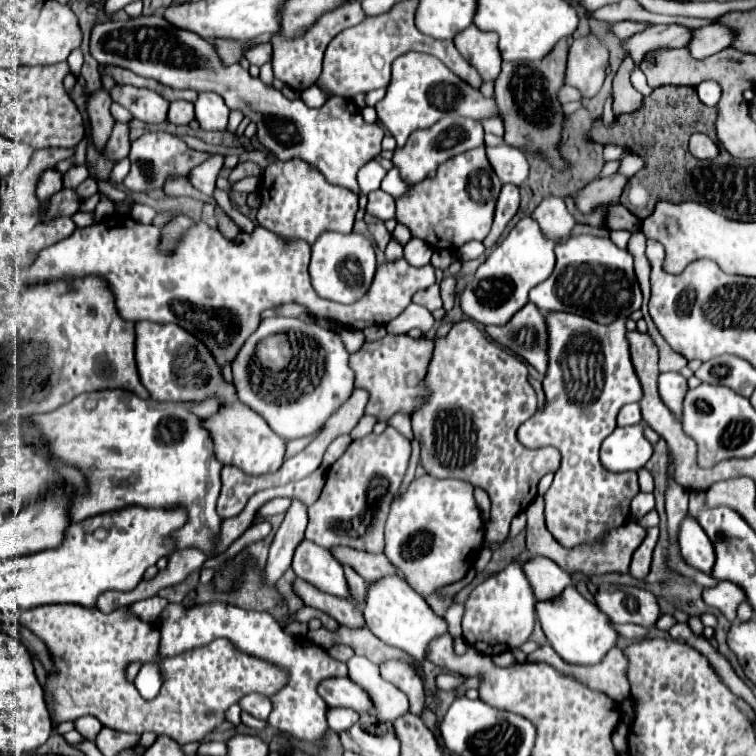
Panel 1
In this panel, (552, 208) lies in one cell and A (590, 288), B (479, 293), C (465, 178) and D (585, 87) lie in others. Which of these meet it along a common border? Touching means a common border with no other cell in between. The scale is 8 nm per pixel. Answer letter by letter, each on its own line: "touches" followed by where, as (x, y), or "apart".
A: touches (564, 238)
B: touches (541, 230)
C: apart
D: apart

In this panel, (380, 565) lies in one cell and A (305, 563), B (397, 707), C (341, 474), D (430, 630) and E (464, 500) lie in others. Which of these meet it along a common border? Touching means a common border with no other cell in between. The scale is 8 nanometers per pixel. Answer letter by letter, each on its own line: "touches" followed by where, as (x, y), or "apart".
A: touches (335, 558)
B: apart
C: touches (356, 548)
D: touches (381, 577)
E: touches (390, 562)

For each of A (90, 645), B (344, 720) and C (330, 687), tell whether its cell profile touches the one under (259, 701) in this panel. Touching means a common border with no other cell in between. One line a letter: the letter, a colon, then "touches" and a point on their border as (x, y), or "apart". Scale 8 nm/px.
A: touches (254, 692)
B: apart
C: apart

